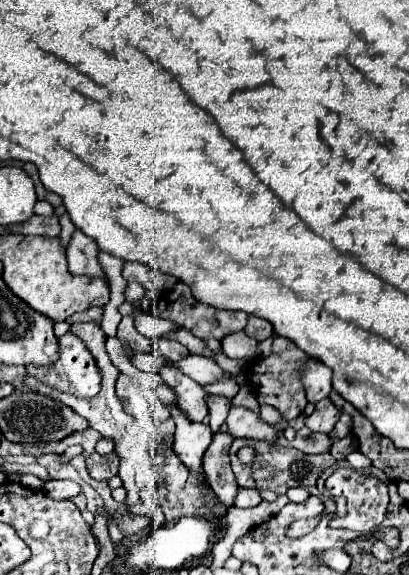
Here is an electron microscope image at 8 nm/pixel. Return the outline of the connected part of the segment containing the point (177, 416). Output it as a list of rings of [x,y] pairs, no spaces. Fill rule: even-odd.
[[[164,384],[158,388],[158,398],[168,402],[168,408],[172,410],[172,418],[176,422],[176,434],[174,434],[174,452],[180,456],[180,460],[184,462],[184,466],[196,470],[198,474],[202,474],[202,456],[208,448],[208,444],[212,442],[212,432],[208,426],[204,424],[196,424],[186,420],[186,416],[176,408],[174,404],[174,392]]]

